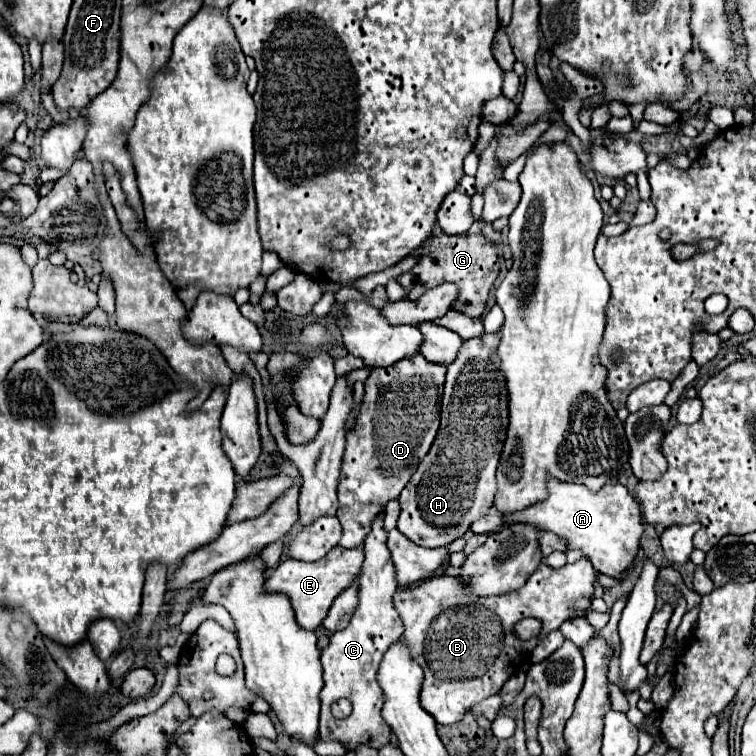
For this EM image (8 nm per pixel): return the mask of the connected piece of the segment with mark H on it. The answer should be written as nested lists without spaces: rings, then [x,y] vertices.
[[[483,334],[479,338],[467,340],[457,356],[457,360],[447,368],[445,392],[441,402],[441,426],[437,438],[427,454],[427,458],[419,464],[417,472],[411,476],[407,488],[399,496],[401,514],[397,528],[409,540],[425,548],[441,548],[449,546],[453,540],[461,538],[475,520],[485,516],[493,504],[493,496],[497,492],[495,468],[499,462],[499,454],[505,442],[507,430],[507,390],[505,380],[499,370],[497,358],[499,334]]]

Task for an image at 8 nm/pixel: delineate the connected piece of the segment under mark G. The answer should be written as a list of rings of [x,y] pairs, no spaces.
[[[437,226],[433,230],[433,238],[429,238],[419,250],[421,254],[419,262],[413,266],[413,270],[405,272],[397,278],[397,282],[409,292],[409,300],[419,300],[423,292],[437,288],[445,282],[455,282],[457,286],[457,300],[453,304],[453,310],[463,312],[471,318],[481,318],[487,302],[487,294],[499,274],[499,260],[497,250],[491,246],[491,242],[483,236],[447,236]]]

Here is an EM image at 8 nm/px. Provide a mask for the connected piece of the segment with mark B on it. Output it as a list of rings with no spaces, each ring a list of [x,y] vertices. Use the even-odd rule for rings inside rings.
[[[581,558],[579,562],[565,564],[559,570],[541,562],[523,588],[503,596],[471,596],[457,578],[447,574],[397,590],[393,606],[405,626],[403,640],[425,672],[419,696],[421,706],[435,718],[437,724],[447,726],[459,722],[467,710],[483,702],[487,696],[497,694],[519,670],[523,658],[527,662],[531,650],[549,632],[559,630],[563,622],[575,616],[587,614],[595,584],[595,568],[587,558]],[[527,616],[539,618],[542,629],[536,638],[523,642],[513,634],[513,624]]]

